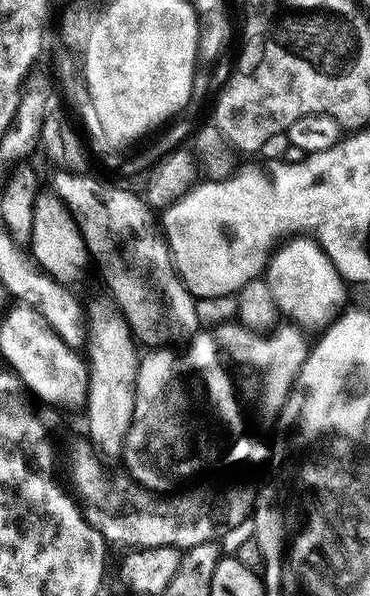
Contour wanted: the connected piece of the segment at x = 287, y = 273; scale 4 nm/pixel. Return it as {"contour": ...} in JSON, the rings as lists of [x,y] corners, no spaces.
{"contour":[[[292,236],[287,240],[281,241],[272,250],[267,260],[266,269],[262,275],[270,288],[270,296],[274,296],[274,304],[285,319],[296,321],[303,325],[317,326],[323,328],[341,311],[344,300],[344,289],[346,283],[340,277],[340,273],[334,268],[334,264],[326,256],[326,252],[312,236]]]}

